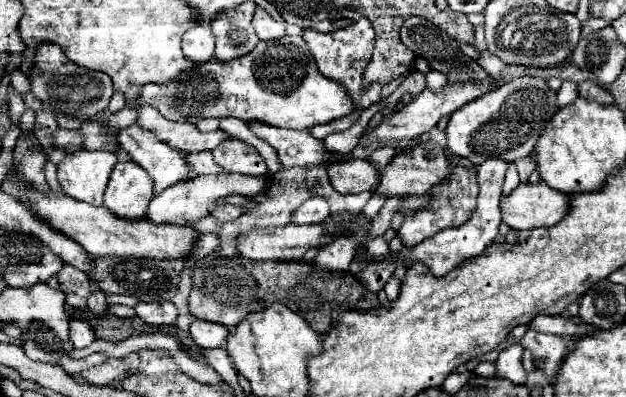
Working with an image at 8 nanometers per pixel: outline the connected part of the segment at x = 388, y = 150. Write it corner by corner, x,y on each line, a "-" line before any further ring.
384,145
384,147
378,147
372,155
370,155
370,163
376,167
376,169
382,169
382,165
386,165
390,161
390,157
396,155
396,149
392,145

